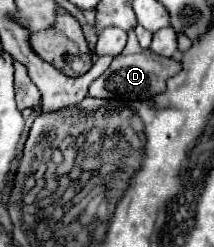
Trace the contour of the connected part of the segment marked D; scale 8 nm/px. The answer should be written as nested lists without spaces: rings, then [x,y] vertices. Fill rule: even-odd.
[[[134,29],[128,32],[128,45],[124,51],[114,57],[112,65],[90,85],[90,97],[100,97],[100,99],[116,99],[122,103],[130,101],[140,101],[140,99],[150,99],[156,93],[162,93],[166,89],[166,79],[174,77],[182,69],[180,61],[160,57],[152,53],[150,49],[140,49]]]

